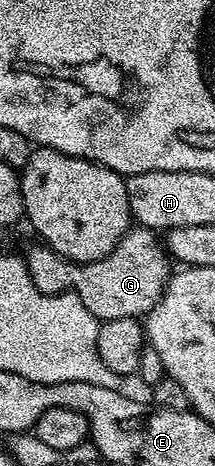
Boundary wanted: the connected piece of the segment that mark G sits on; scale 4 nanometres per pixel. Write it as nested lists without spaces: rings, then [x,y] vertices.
[[[136,224],[124,233],[122,240],[118,240],[114,252],[110,252],[110,256],[102,256],[102,260],[72,262],[43,244],[30,247],[23,259],[28,266],[30,280],[34,280],[44,294],[76,294],[100,322],[143,319],[164,295],[170,277],[170,255],[161,243],[160,246],[156,243],[156,238],[157,231]]]

